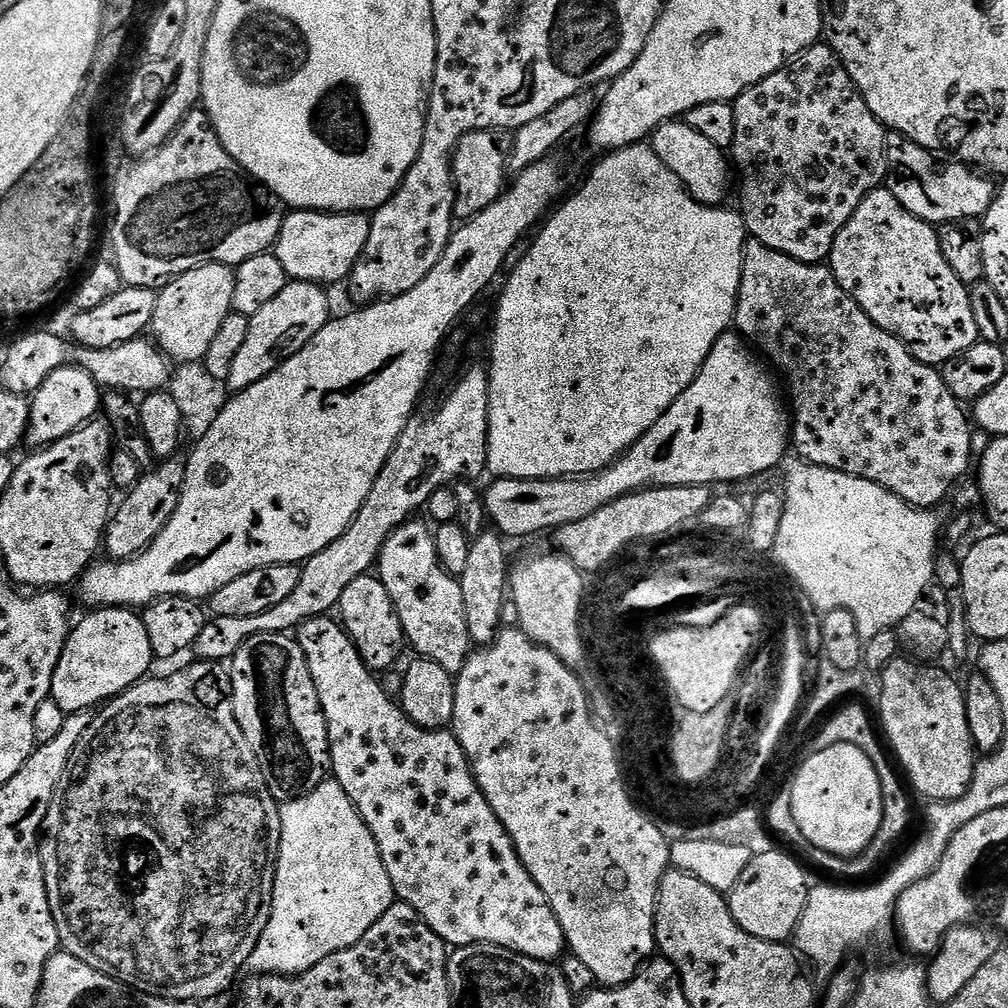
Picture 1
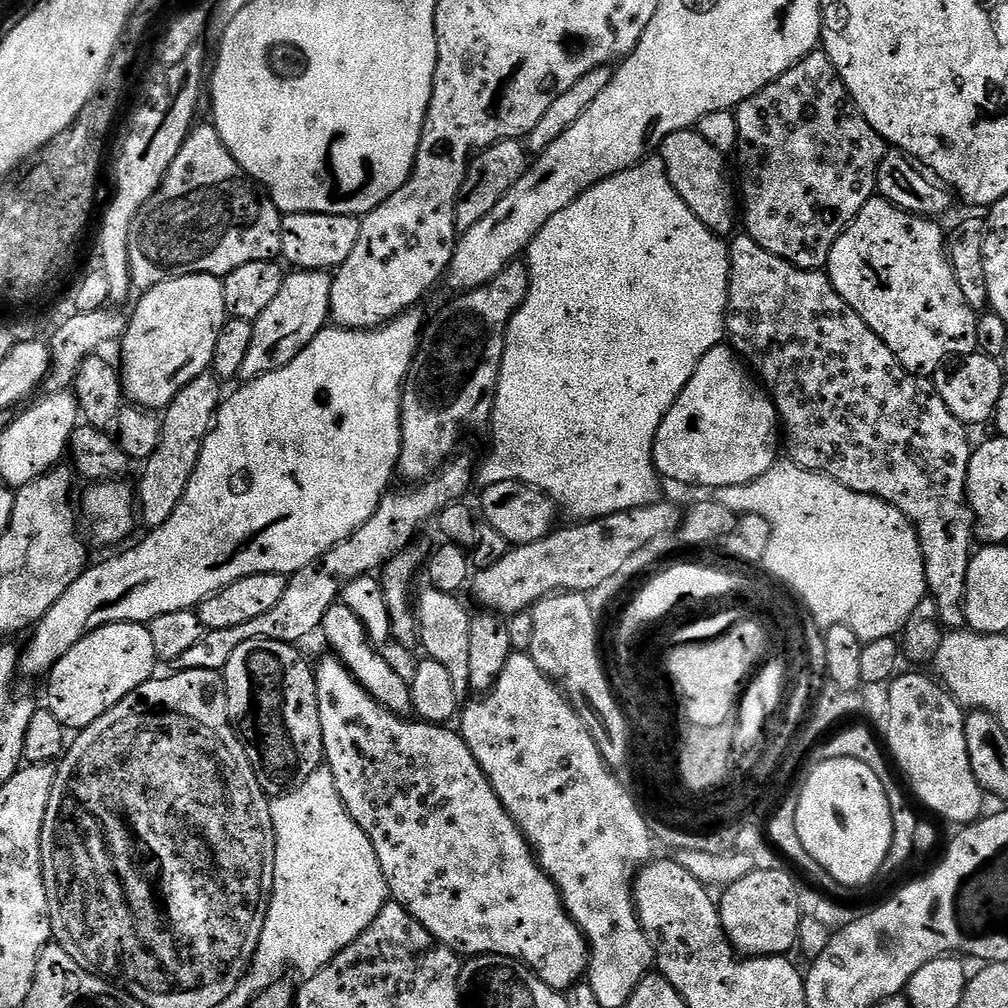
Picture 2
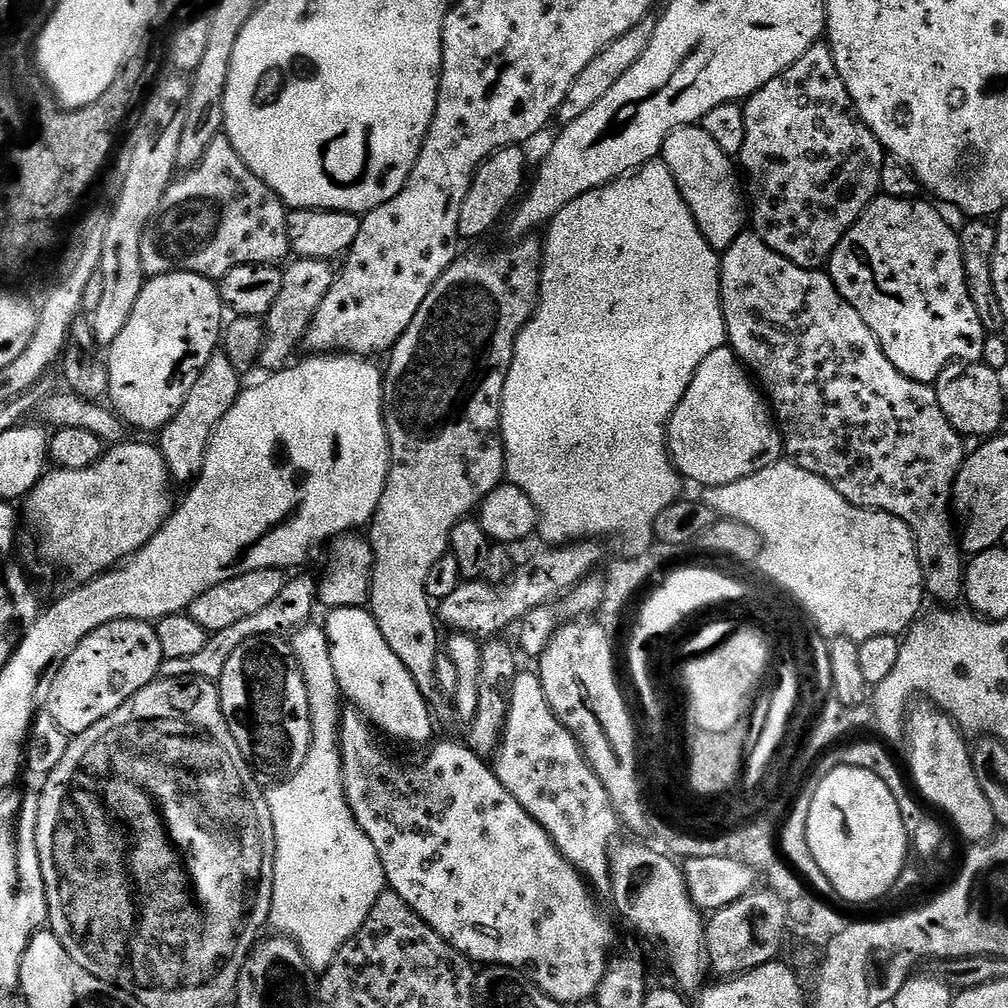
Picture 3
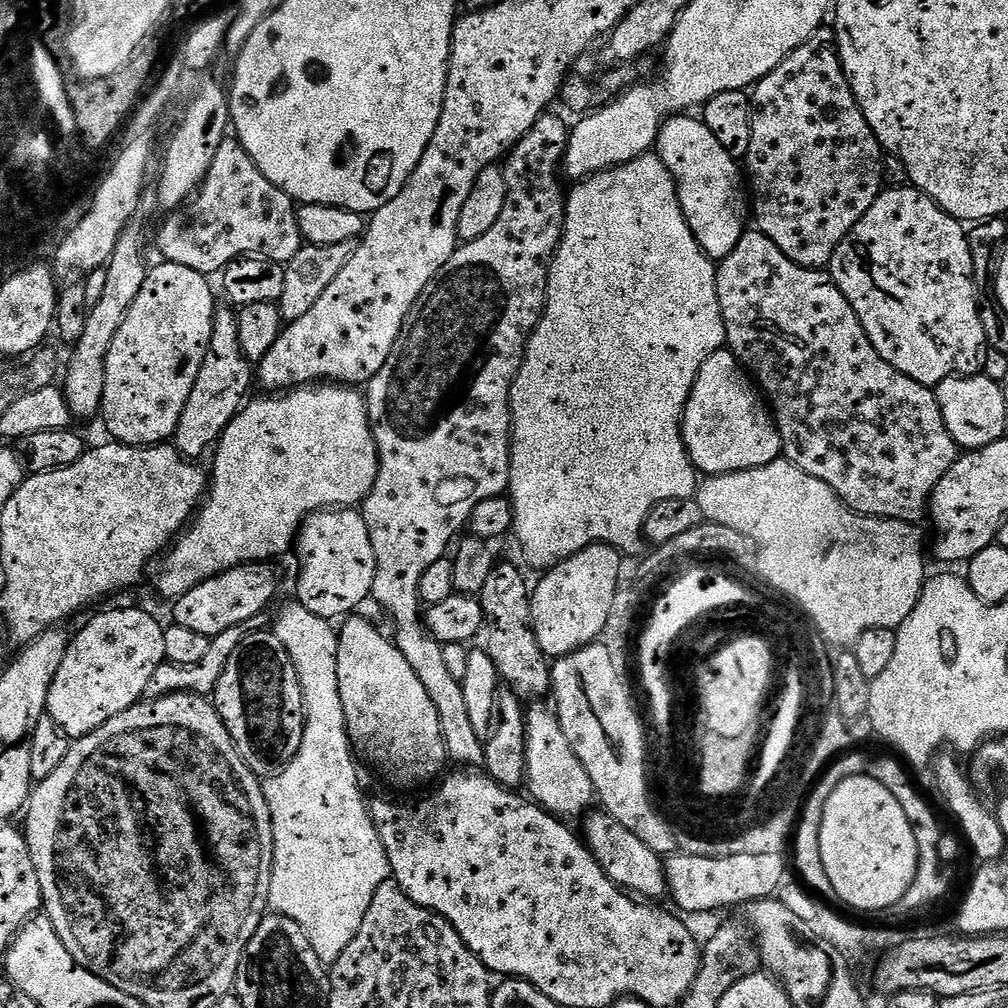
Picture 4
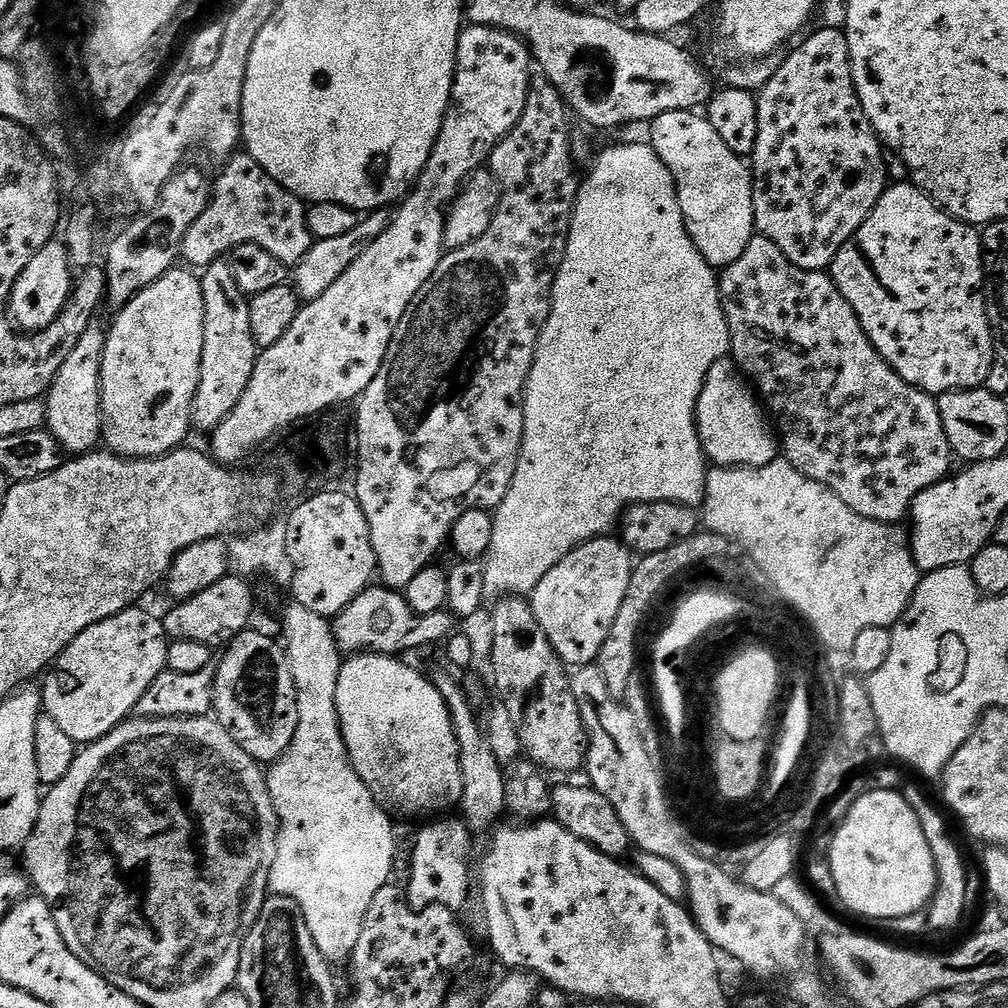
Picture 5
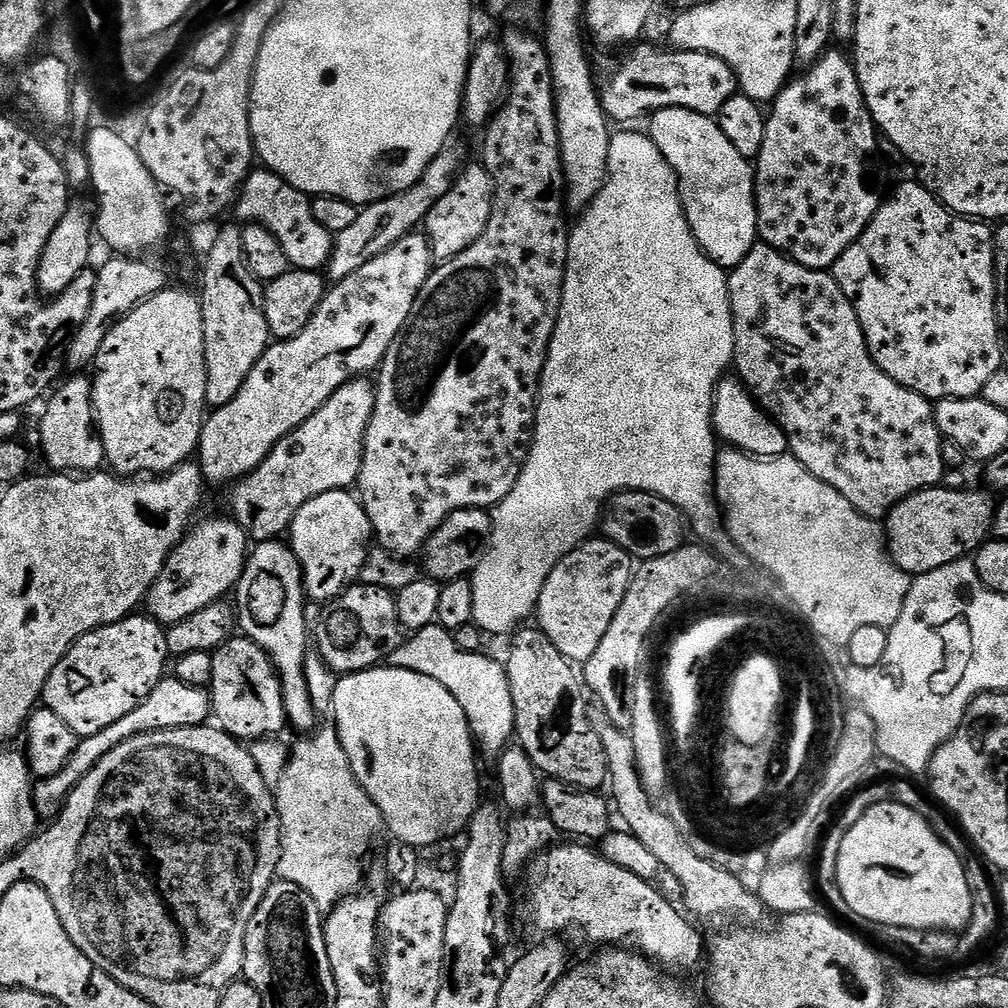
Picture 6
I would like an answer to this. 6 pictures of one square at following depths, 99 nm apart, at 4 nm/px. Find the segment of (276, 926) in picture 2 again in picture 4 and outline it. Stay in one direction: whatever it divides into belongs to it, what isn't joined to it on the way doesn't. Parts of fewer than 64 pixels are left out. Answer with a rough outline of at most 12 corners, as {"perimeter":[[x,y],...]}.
{"perimeter":[[333,621],[274,631],[298,754],[262,784],[268,907],[338,962],[390,878],[356,785]]}

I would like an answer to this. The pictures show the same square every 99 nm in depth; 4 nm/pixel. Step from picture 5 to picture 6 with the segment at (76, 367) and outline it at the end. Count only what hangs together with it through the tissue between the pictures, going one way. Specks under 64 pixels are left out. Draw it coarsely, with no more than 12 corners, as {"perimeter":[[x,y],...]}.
{"perimeter":[[72,374],[47,397],[40,448],[56,474],[106,464],[92,380]]}

